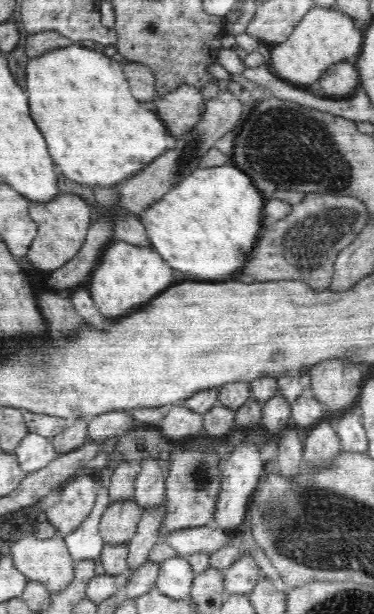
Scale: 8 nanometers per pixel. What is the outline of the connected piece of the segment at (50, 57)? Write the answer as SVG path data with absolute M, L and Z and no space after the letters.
M79 44L52 49L26 63L26 91L31 119L41 129L53 162L63 174L81 186L114 187L144 169L168 150L168 129L158 115L131 93L122 65L102 51L92 51Z

